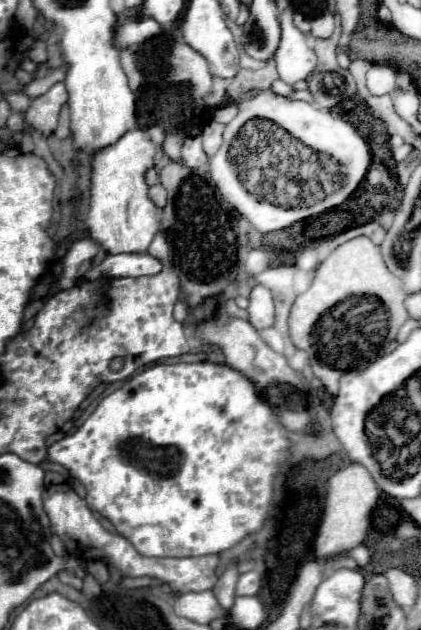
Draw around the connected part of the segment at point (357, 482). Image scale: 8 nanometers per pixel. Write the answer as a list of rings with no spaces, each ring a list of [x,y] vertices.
[[[351,464],[343,470],[337,470],[327,480],[327,496],[325,496],[325,510],[319,526],[319,534],[315,540],[315,558],[321,562],[339,558],[341,554],[357,548],[369,528],[369,514],[379,498],[379,488],[371,474],[361,464]]]

